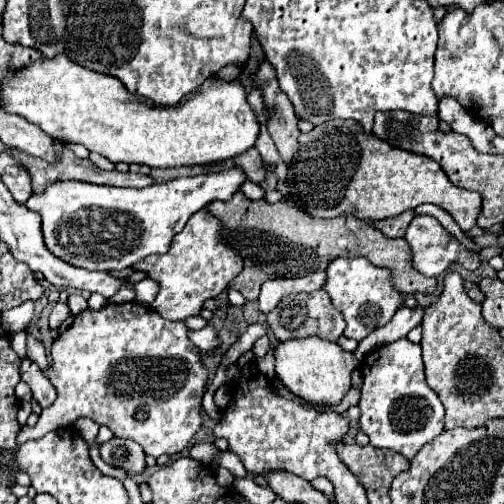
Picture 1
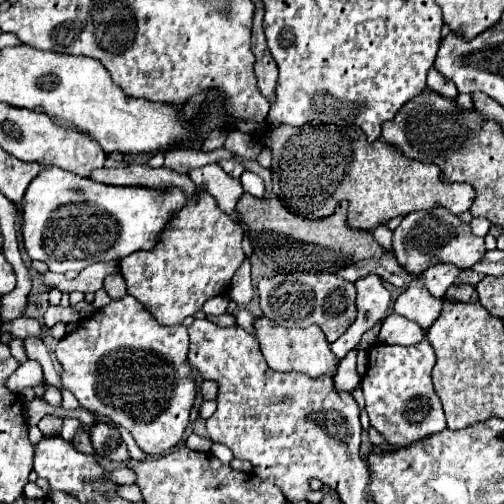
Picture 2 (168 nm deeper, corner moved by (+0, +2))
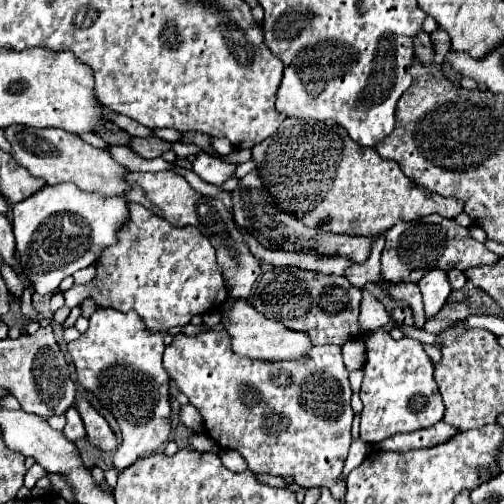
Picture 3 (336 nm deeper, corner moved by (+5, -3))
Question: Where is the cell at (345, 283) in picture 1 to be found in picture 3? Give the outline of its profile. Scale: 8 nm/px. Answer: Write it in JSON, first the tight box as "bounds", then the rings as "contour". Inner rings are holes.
{"bounds":[163,331,353,503],"contour":[[[207,331],[207,333],[199,333],[199,335],[185,335],[185,333],[177,333],[173,335],[173,343],[167,345],[165,353],[163,353],[163,365],[165,369],[171,373],[171,379],[177,383],[177,387],[189,397],[191,405],[195,405],[201,415],[203,415],[203,427],[207,421],[207,435],[221,447],[221,449],[233,449],[237,453],[241,453],[241,457],[247,461],[249,471],[253,473],[265,473],[265,475],[275,475],[275,477],[289,477],[293,483],[301,485],[301,487],[327,487],[333,497],[341,503],[345,497],[345,481],[341,481],[343,475],[343,465],[349,453],[349,445],[351,445],[351,423],[353,423],[353,409],[351,409],[351,387],[349,387],[349,371],[343,365],[343,355],[341,355],[341,345],[321,345],[321,347],[313,347],[309,351],[309,361],[307,363],[291,363],[291,361],[279,361],[279,363],[267,363],[267,361],[255,361],[255,359],[247,359],[247,357],[239,357],[237,353],[233,353],[231,349],[231,337],[227,337],[227,331]]]}

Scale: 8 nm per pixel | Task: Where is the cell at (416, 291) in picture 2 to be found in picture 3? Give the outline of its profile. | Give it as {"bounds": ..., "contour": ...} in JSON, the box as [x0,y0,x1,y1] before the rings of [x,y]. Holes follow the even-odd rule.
{"bounds":[417,269,451,317],"contour":[[[431,269],[423,275],[423,279],[417,283],[421,293],[423,293],[423,305],[425,305],[425,317],[435,317],[437,311],[443,307],[447,301],[451,287],[447,283],[445,271],[441,269]]]}

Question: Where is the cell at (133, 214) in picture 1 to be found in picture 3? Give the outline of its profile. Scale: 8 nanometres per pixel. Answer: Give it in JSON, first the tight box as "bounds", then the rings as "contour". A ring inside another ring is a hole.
{"bounds":[13,183,129,295],"contour":[[[61,183],[61,185],[45,185],[45,189],[39,189],[39,193],[31,195],[27,201],[21,201],[13,207],[13,217],[15,217],[15,247],[19,251],[21,265],[25,273],[33,281],[33,289],[39,295],[53,293],[59,283],[73,275],[75,271],[93,265],[103,249],[109,245],[115,245],[119,229],[123,229],[129,223],[129,207],[123,197],[97,197],[97,193],[85,193],[79,191],[71,183]]]}

